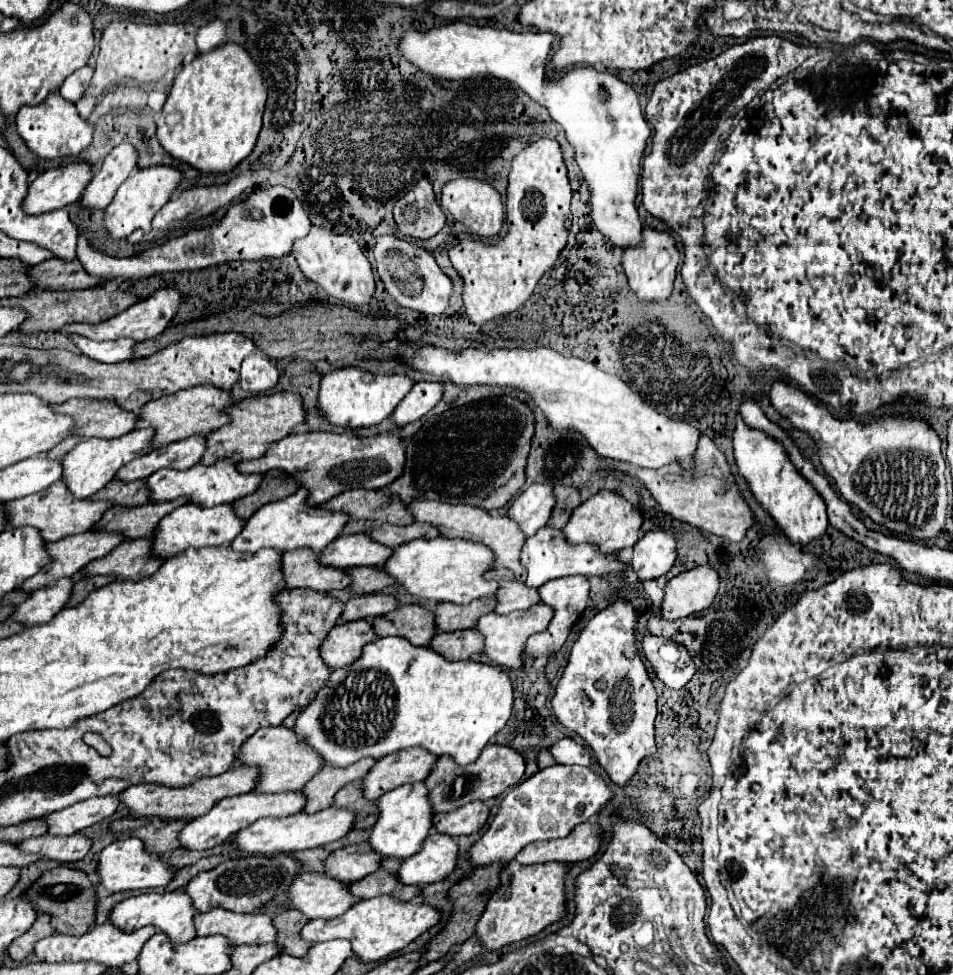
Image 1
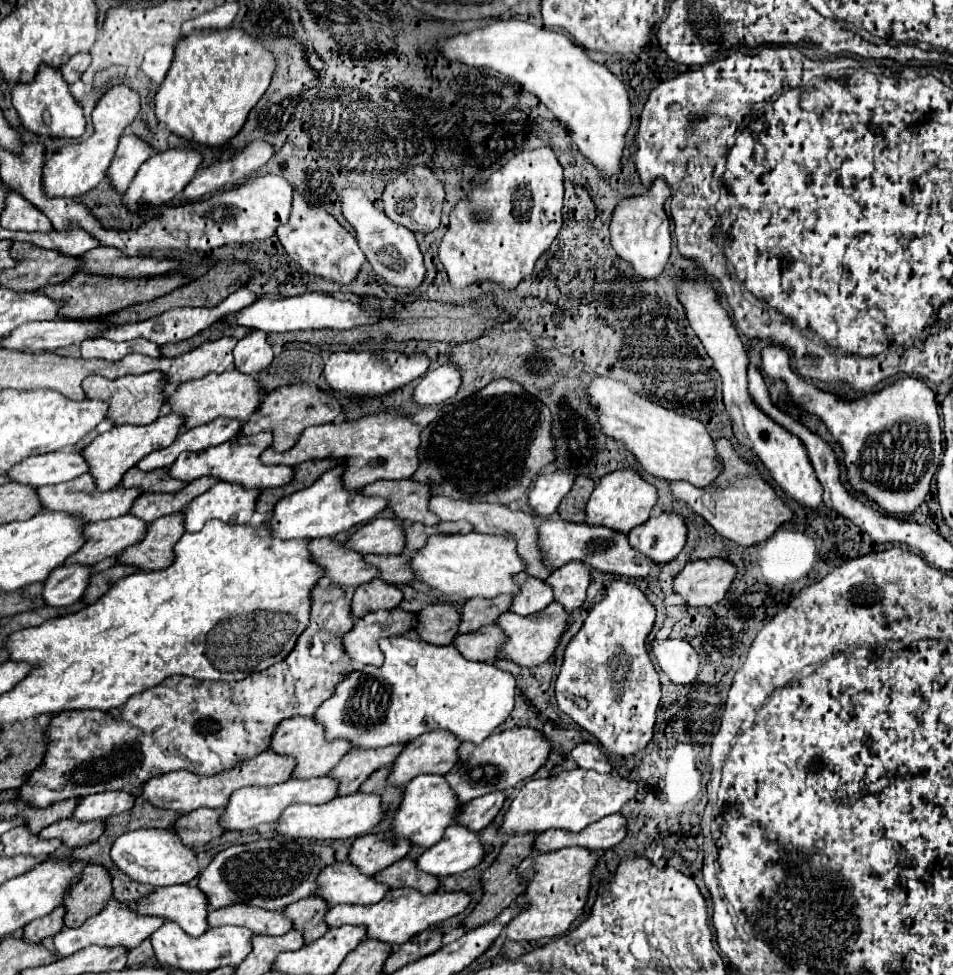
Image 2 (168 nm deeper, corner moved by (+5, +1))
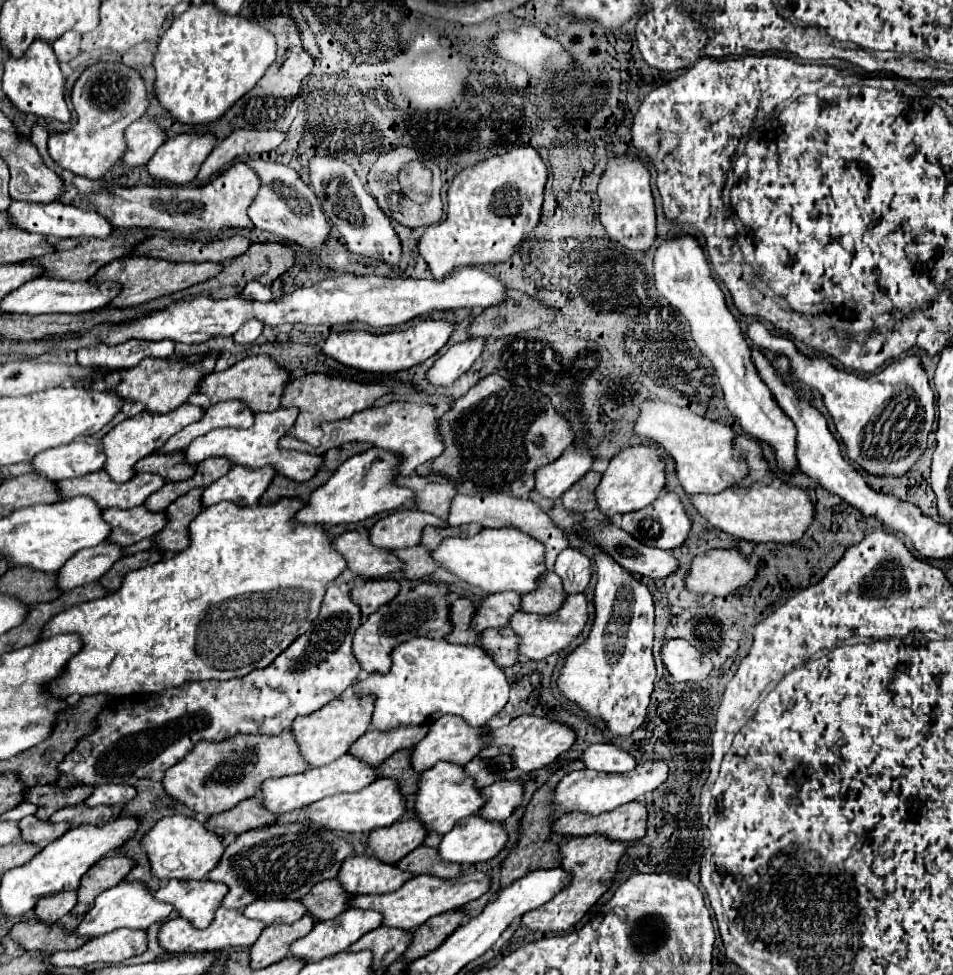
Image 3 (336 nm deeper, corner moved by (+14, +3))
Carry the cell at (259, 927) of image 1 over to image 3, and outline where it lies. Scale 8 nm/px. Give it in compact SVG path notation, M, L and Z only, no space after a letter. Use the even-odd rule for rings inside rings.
M256 900L244 908L244 916L268 924L290 924L304 916L304 906L296 900Z

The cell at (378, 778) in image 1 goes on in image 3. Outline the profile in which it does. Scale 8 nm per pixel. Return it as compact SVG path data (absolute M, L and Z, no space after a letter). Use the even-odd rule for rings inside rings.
M442 716L438 718L434 724L430 724L428 734L424 736L424 740L420 740L412 752L412 768L420 774L428 768L432 768L436 762L456 762L458 766L464 766L466 762L470 762L484 746L488 744L488 738L478 730L468 726L460 716Z

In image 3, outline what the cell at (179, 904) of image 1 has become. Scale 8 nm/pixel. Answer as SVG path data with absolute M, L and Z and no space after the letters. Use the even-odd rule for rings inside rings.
M170 880L166 886L154 892L154 898L172 904L184 920L194 928L208 928L214 920L214 912L228 888L210 880Z

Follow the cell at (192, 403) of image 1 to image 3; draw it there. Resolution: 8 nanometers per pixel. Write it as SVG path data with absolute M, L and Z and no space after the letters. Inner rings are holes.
M260 354L260 356L250 356L246 360L240 360L238 364L230 366L224 372L206 374L198 384L198 390L200 394L210 398L210 404L224 402L224 400L240 400L256 414L256 412L272 412L278 408L282 390L288 380L290 374L286 370L280 370L278 364L274 364L268 356Z

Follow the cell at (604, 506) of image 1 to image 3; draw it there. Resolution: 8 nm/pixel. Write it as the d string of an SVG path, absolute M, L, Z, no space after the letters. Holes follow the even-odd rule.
M634 446L628 450L618 452L606 472L602 474L602 482L596 488L596 504L598 510L614 520L616 514L628 514L632 510L642 510L644 506L650 506L664 488L664 462L662 456L648 446Z

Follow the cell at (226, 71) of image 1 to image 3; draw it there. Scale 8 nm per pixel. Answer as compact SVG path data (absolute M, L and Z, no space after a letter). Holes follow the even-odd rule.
M212 2L202 6L190 6L180 14L158 42L158 54L154 60L156 82L154 94L164 110L168 110L180 124L210 124L220 120L244 94L248 94L256 82L264 76L266 68L276 58L276 42L270 32L254 26L242 16L228 16L214 8Z

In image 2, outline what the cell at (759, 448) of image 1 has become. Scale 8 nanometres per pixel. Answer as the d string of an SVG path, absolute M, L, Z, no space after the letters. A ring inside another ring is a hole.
M677 274L675 276L675 292L679 302L685 308L687 320L695 334L699 336L701 344L705 346L707 356L713 360L715 370L719 372L723 380L723 402L725 410L733 420L733 432L739 440L739 444L747 446L753 450L761 462L767 466L771 472L775 484L785 492L787 498L807 506L807 508L817 508L821 504L821 484L815 478L811 460L807 456L807 450L801 440L797 440L795 434L785 430L781 424L771 420L757 404L751 400L751 394L747 390L747 366L749 366L749 356L743 348L743 342L733 326L733 320L729 312L719 304L719 296L715 288L709 282L695 282L695 280L685 280L685 276Z

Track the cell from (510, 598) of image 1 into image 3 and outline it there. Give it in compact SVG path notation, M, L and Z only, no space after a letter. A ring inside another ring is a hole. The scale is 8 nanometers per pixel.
M546 572L536 582L536 590L522 596L520 610L522 612L536 612L536 614L552 614L560 608L564 600L562 580L554 572Z

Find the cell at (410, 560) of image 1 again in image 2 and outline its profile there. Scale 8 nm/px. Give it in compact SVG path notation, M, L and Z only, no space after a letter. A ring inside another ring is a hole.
M437 534L427 546L413 556L411 564L417 580L437 588L443 594L457 594L465 598L493 598L499 594L517 594L515 576L525 570L523 558L517 552L517 542L511 536L471 534Z

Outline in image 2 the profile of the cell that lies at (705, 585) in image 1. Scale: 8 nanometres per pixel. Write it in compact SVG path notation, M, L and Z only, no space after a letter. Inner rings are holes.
M707 558L689 562L675 578L673 588L691 608L711 608L729 592L737 576L737 566L727 558Z

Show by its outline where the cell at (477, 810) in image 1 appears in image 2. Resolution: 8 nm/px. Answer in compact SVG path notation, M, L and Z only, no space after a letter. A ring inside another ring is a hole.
M491 792L467 802L457 816L457 824L465 824L471 832L481 832L495 820L505 804L505 798L505 792Z

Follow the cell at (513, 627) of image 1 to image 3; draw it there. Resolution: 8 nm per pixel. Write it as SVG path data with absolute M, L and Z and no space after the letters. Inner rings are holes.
M568 594L556 614L542 616L542 614L516 612L510 618L508 626L512 630L516 630L516 636L520 638L520 656L530 658L530 660L542 660L550 654L560 652L562 648L566 648L570 644L570 640L582 632L586 620L588 620L588 606L586 606L584 594Z

